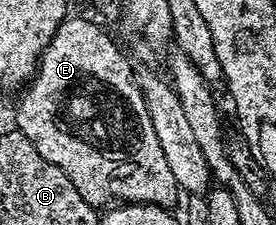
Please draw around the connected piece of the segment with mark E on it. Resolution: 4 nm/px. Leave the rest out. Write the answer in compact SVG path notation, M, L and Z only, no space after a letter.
M69 16L61 23L55 36L51 36L51 44L47 44L47 48L41 54L41 61L37 63L36 74L33 75L28 85L20 91L22 94L21 99L17 102L16 129L21 130L23 136L27 136L27 140L31 140L31 144L35 144L35 149L39 151L39 156L43 156L43 160L51 160L51 164L55 164L59 168L63 168L63 172L67 172L67 180L71 180L71 184L75 184L75 188L79 188L79 196L83 196L83 200L87 200L87 204L94 208L134 202L141 202L144 206L173 208L177 197L179 197L177 181L167 164L167 159L163 156L163 148L159 145L159 136L155 136L155 128L151 125L151 116L147 116L147 104L139 92L134 74L134 67L129 67L124 52L113 43L112 36L103 27L96 26L95 23L88 22L85 18Z

